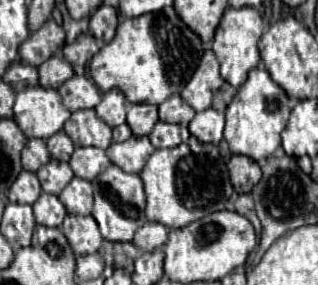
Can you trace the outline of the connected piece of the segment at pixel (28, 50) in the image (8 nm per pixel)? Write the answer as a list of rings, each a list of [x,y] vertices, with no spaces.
[[[48,20],[40,30],[32,32],[18,48],[20,60],[30,66],[40,66],[64,48],[64,30],[54,20]]]

